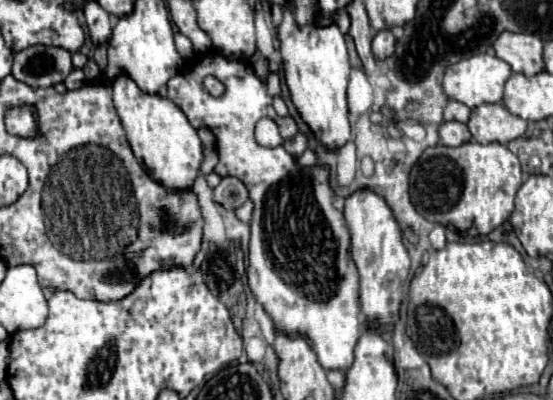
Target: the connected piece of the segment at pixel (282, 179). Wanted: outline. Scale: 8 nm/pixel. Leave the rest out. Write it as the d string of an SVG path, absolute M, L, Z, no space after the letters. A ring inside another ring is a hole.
M208 53L200 57L194 65L186 65L180 73L176 73L168 81L168 99L172 99L188 117L192 127L208 127L216 137L218 149L218 165L214 173L220 177L232 175L238 177L254 203L254 213L250 221L250 251L248 251L248 285L256 295L258 303L270 313L274 325L278 329L298 329L298 333L306 335L310 347L318 355L318 361L324 369L340 369L346 371L354 359L354 345L358 343L362 331L362 311L358 297L358 271L350 257L350 233L344 221L342 211L334 207L334 191L330 187L330 169L328 167L304 167L298 163L294 155L290 155L284 147L266 149L260 147L254 139L254 125L262 117L270 117L278 123L284 139L290 139L298 125L286 115L278 117L272 107L272 97L266 91L266 83L260 81L248 61L226 59L220 53ZM204 77L216 77L224 85L224 93L220 97L212 97L202 81Z

